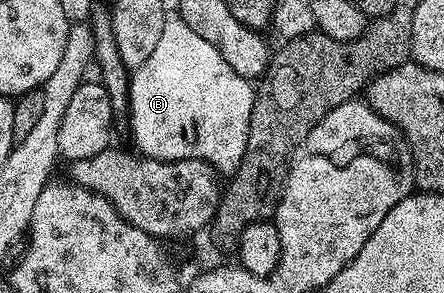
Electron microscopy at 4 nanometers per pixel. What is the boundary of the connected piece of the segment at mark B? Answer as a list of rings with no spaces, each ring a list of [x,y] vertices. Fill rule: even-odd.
[[[178,17],[165,18],[158,46],[142,66],[135,68],[130,82],[126,118],[132,126],[139,154],[149,159],[155,159],[157,155],[189,155],[191,159],[239,161],[246,153],[250,109],[256,96],[253,84],[234,73],[234,69],[222,61],[222,53],[218,53],[210,41],[198,37],[186,21]]]

